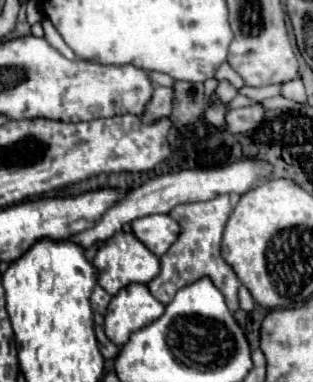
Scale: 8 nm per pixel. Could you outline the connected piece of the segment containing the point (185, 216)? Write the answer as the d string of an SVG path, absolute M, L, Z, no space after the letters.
M228 194L216 196L214 200L208 200L208 202L180 204L170 210L170 216L180 224L182 232L176 244L172 244L172 248L160 258L160 274L148 282L148 290L152 292L152 296L156 296L156 300L160 300L162 304L170 304L180 288L208 276L212 284L216 284L216 288L220 288L220 292L224 294L224 300L230 312L238 310L238 284L240 282L236 274L232 272L232 268L220 256L220 240L222 240L222 232L230 214L232 214L232 206L230 206Z

